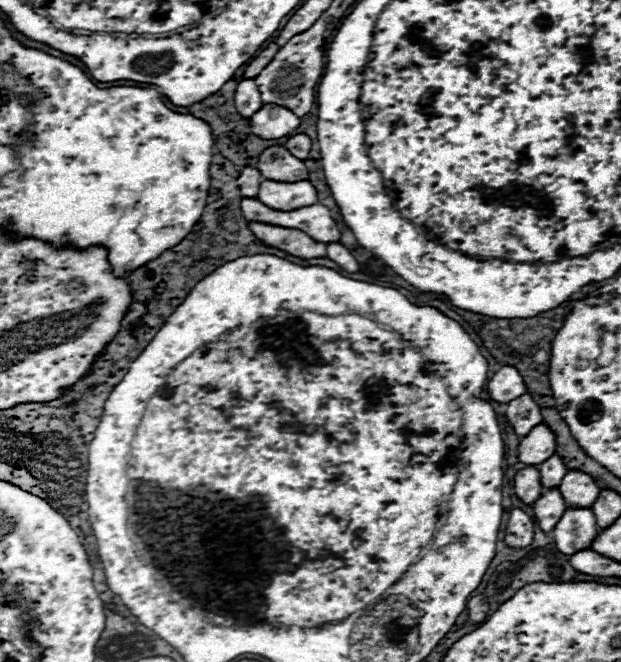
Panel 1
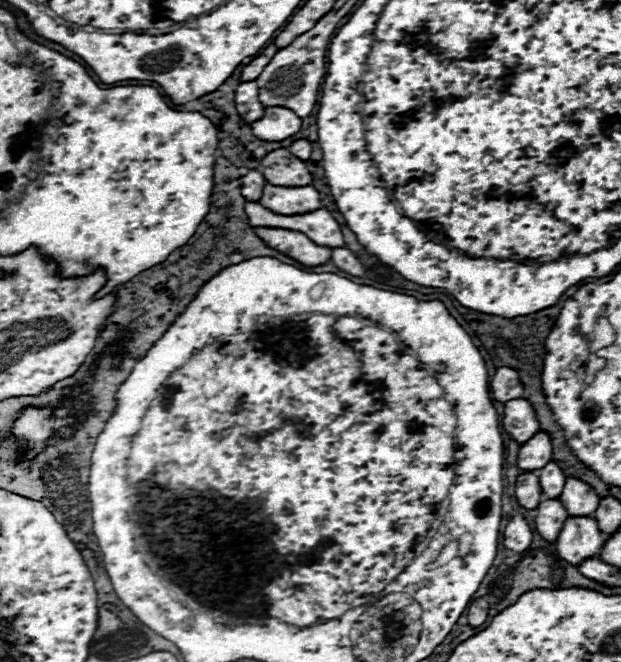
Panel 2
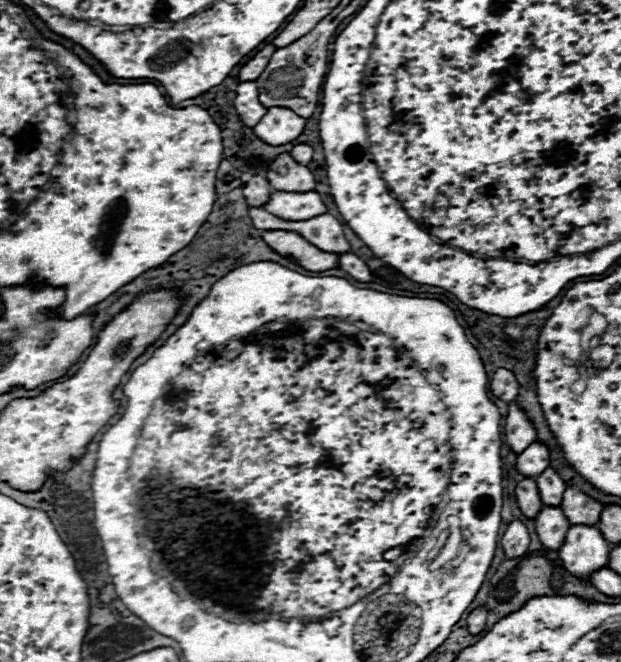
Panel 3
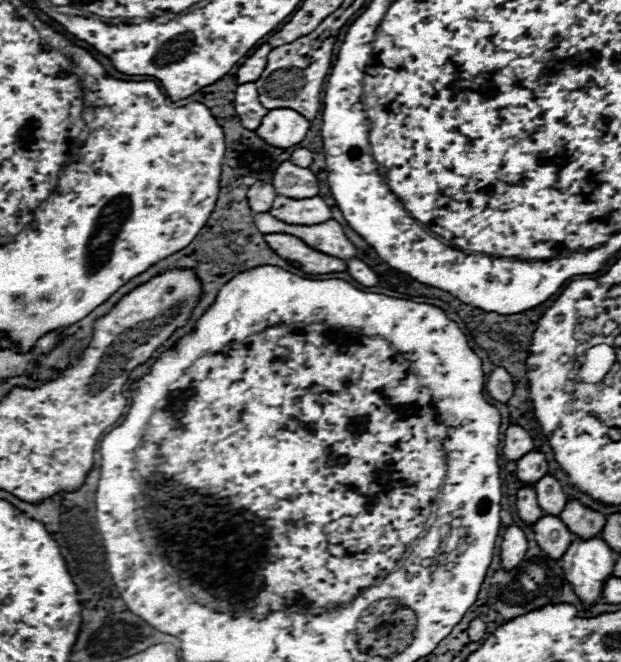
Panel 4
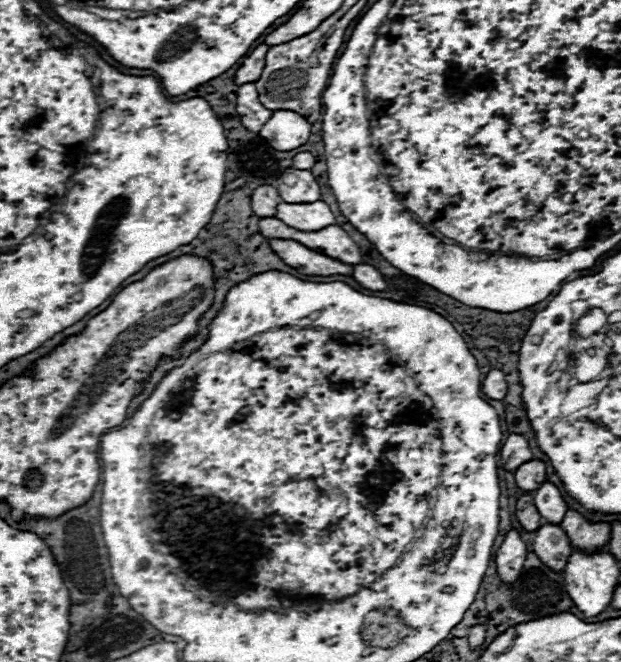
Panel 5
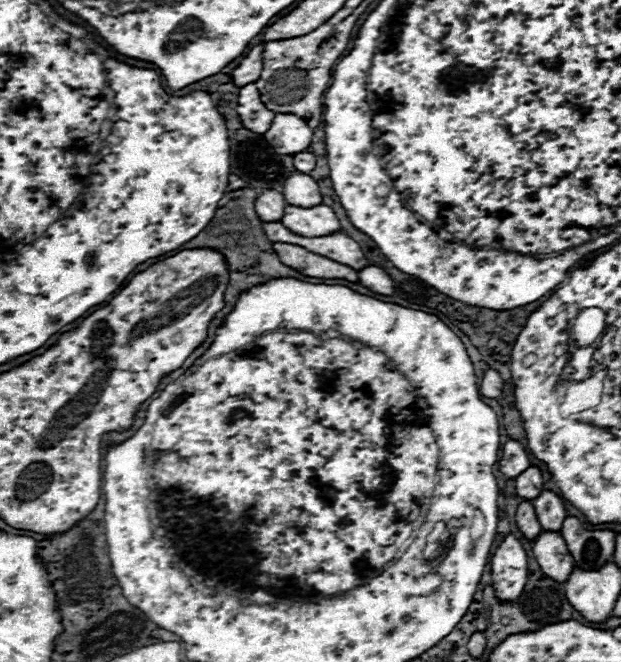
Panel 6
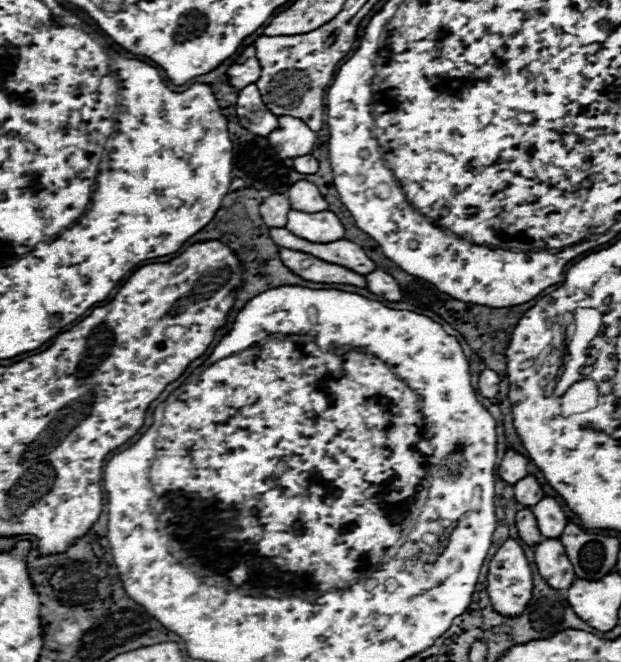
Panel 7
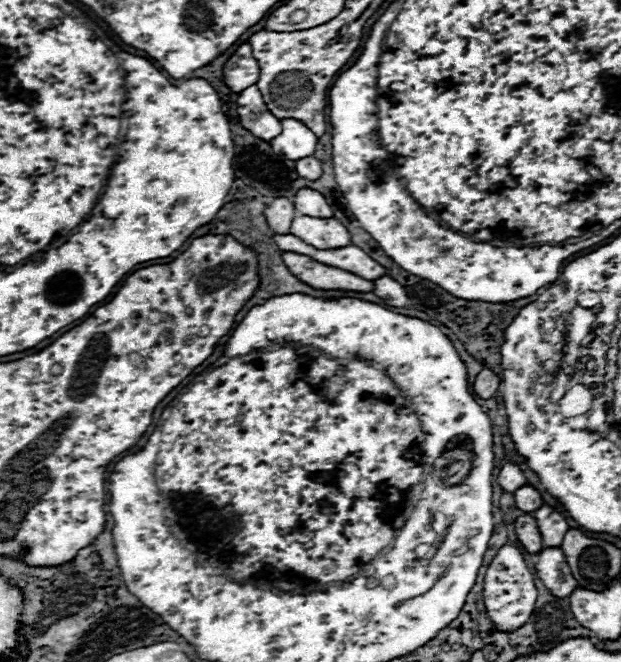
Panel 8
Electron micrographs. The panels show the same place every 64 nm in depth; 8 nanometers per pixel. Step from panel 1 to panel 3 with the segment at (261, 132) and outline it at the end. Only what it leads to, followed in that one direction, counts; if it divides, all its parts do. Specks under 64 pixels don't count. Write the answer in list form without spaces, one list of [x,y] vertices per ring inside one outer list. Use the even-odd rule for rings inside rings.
[[[276,106],[276,108],[270,108],[266,116],[252,130],[260,140],[266,140],[266,144],[278,146],[278,144],[296,140],[302,134],[304,124],[306,120],[294,114],[292,110]]]

